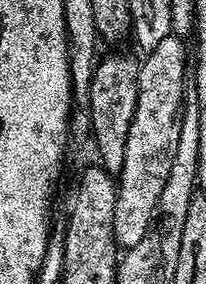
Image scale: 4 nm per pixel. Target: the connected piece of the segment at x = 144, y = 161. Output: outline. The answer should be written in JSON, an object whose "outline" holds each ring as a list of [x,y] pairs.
{"outline":[[[178,35],[161,39],[153,51],[142,58],[139,67],[139,90],[137,91],[137,111],[133,115],[133,123],[129,127],[129,139],[125,143],[125,163],[117,174],[116,207],[113,210],[113,231],[116,243],[124,250],[142,245],[148,240],[147,232],[152,231],[151,220],[157,217],[159,196],[165,187],[165,179],[169,179],[169,167],[173,167],[173,155],[177,151],[177,135],[181,135],[181,117],[183,116],[183,84],[189,81],[189,57],[187,49]]]}

